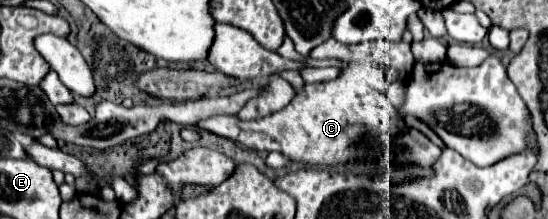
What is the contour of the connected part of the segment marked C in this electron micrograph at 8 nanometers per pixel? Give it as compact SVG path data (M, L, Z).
M328 38L308 56L340 58L346 60L348 66L342 68L342 74L336 80L304 84L294 100L280 112L268 114L260 120L240 120L238 116L212 116L208 120L196 122L196 128L228 138L232 142L246 144L248 148L258 152L278 150L292 160L320 166L334 166L356 158L366 158L366 136L372 138L374 144L382 144L388 152L394 152L394 164L422 164L430 168L438 160L440 148L434 146L418 130L406 128L404 120L398 120L396 108L386 98L388 82L382 74L382 66L392 66L406 72L414 64L410 44L374 40L346 46L334 38Z

